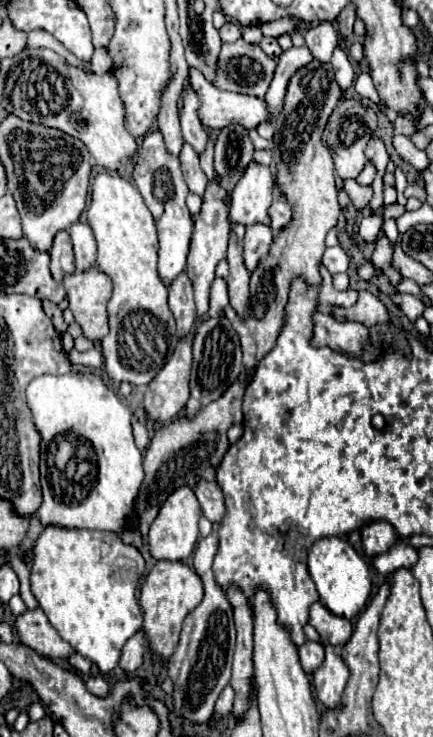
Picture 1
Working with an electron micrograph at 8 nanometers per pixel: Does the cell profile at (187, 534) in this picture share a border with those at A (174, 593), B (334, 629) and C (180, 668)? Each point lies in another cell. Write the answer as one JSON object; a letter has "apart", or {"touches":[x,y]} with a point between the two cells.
{"A":{"touches":[173,560]},"B":"apart","C":{"touches":[194,547]}}

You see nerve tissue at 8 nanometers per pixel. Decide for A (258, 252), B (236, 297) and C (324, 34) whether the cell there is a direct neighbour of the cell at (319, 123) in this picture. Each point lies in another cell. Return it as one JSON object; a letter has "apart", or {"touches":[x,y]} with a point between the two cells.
{"A":{"touches":[266,252]},"B":{"touches":[248,297]},"C":{"touches":[321,60]}}

